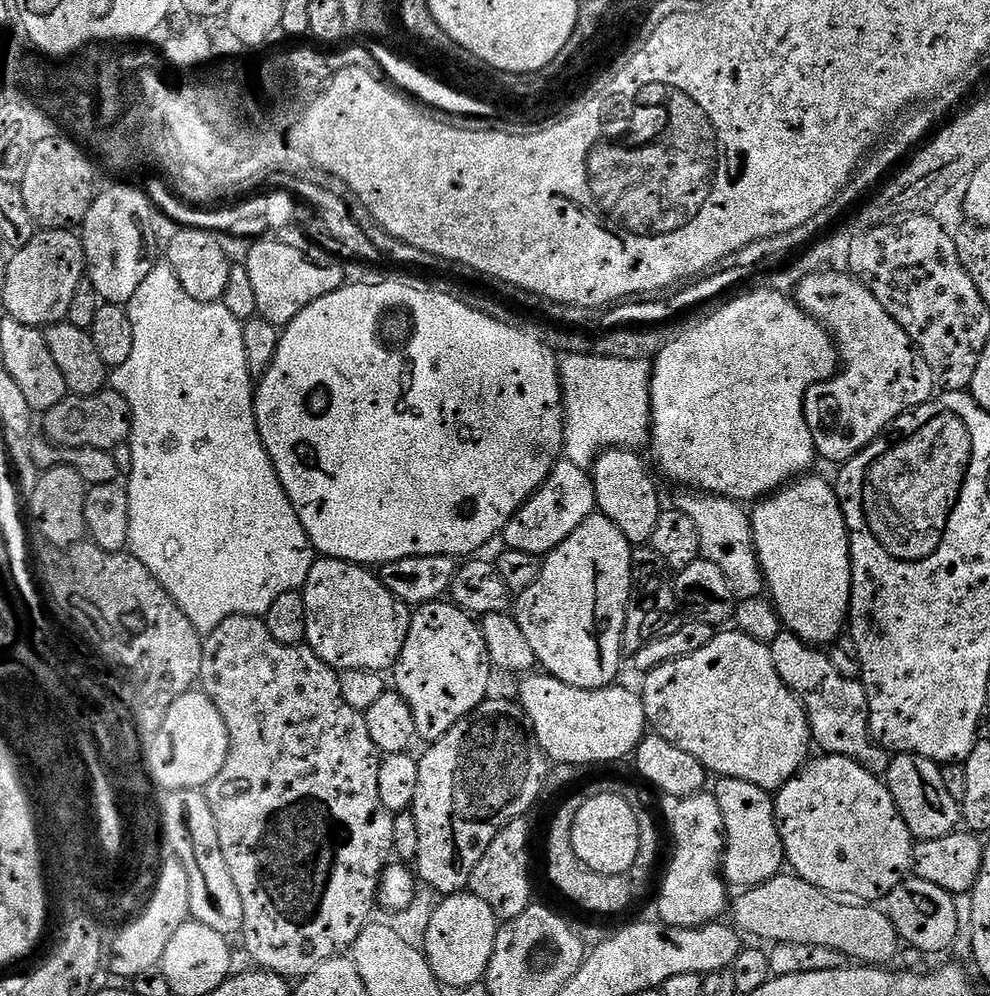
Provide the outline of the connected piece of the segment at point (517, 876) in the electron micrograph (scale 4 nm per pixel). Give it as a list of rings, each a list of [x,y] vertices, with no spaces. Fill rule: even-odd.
[[[527,819],[511,820],[490,842],[482,862],[474,866],[468,888],[471,895],[482,898],[490,910],[494,910],[497,921],[507,922],[518,918],[533,903],[532,876],[528,873],[528,823]]]

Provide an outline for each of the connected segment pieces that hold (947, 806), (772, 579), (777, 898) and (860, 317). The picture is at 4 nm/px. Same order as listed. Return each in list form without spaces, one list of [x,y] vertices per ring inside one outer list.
[[[896,754],[888,767],[886,783],[906,826],[917,841],[942,838],[957,831],[962,820],[962,804],[950,790],[946,790],[941,765],[921,756]]]
[[[805,474],[785,484],[759,501],[750,515],[760,568],[781,625],[805,644],[828,646],[824,644],[846,628],[852,559],[848,527],[836,489],[816,475]]]
[[[781,874],[757,888],[741,891],[730,908],[735,927],[760,940],[778,944],[826,946],[838,950],[841,957],[864,966],[888,966],[902,941],[896,934],[887,911],[864,902],[845,902],[808,884],[795,874]]]
[[[830,271],[806,275],[795,287],[794,299],[834,334],[842,361],[835,377],[813,384],[804,399],[804,419],[816,439],[817,453],[823,459],[839,461],[856,456],[904,412],[931,400],[934,377],[906,330],[886,314],[872,291],[847,271]]]

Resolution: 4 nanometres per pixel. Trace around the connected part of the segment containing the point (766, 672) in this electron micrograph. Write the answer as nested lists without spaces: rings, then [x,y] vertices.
[[[728,630],[717,631],[713,639],[707,642],[702,649],[695,650],[688,656],[667,661],[643,677],[642,699],[644,702],[644,713],[648,719],[648,728],[655,735],[670,741],[671,744],[678,746],[682,750],[686,750],[686,754],[698,758],[698,762],[709,773],[717,772],[715,775],[720,778],[738,778],[742,782],[754,782],[754,786],[765,788],[766,791],[775,793],[790,777],[796,775],[809,759],[808,744],[810,748],[810,733],[808,730],[808,715],[805,714],[804,706],[800,703],[800,699],[784,685],[778,670],[774,670],[774,658],[772,657],[771,647],[758,642],[754,638],[750,638],[746,633],[739,630],[724,631]]]

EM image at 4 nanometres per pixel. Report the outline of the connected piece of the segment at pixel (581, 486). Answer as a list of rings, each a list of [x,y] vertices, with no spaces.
[[[560,459],[548,475],[546,482],[533,494],[527,503],[512,516],[502,533],[503,547],[522,550],[541,558],[553,552],[588,516],[597,511],[594,482],[589,469],[574,466],[574,462]]]

